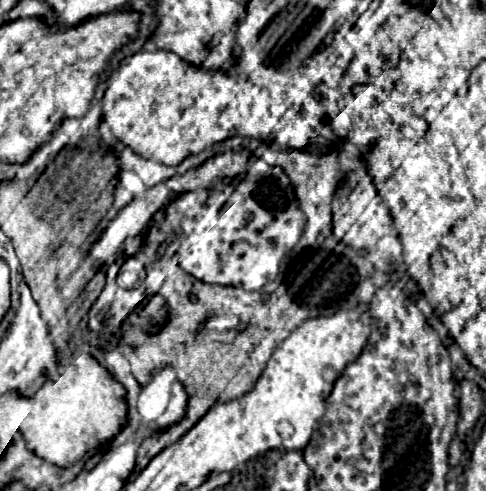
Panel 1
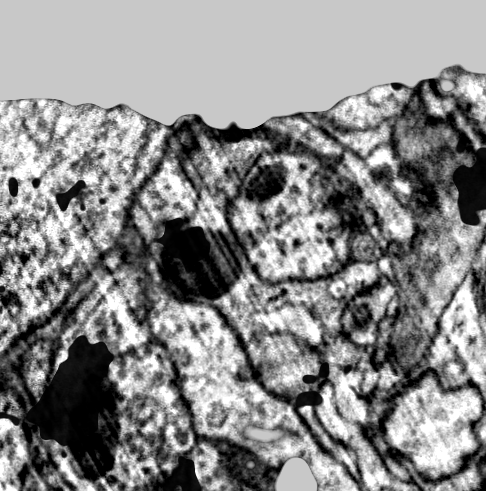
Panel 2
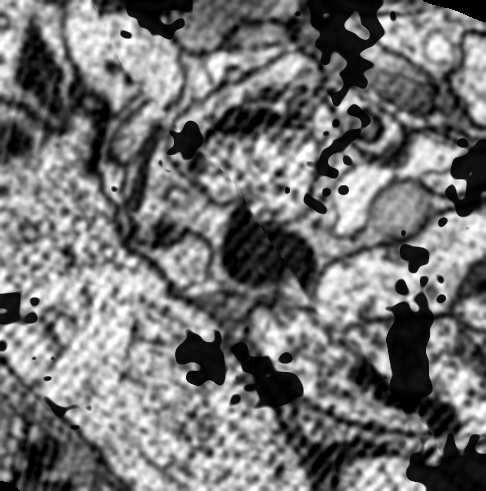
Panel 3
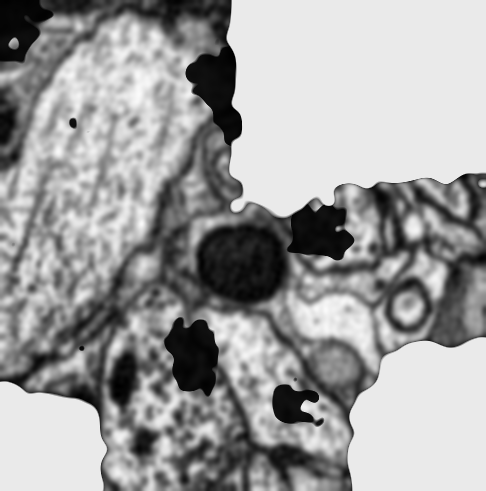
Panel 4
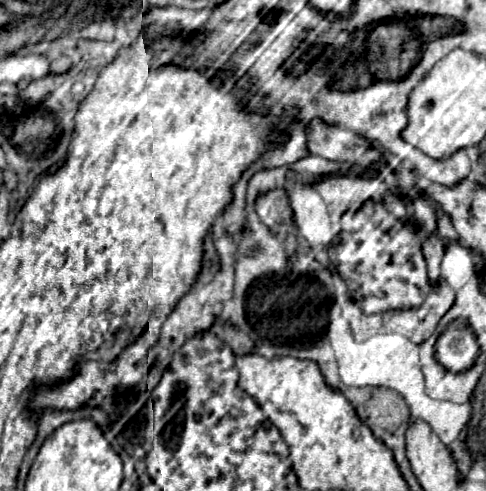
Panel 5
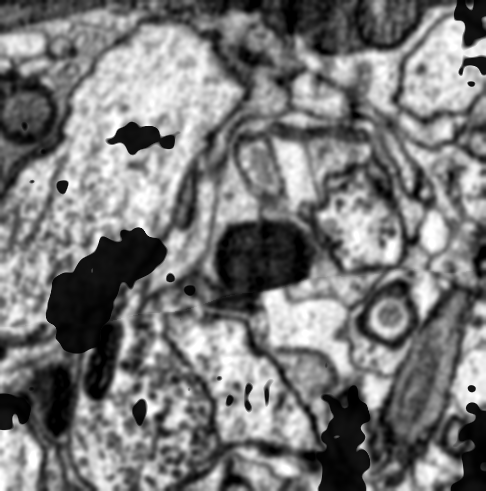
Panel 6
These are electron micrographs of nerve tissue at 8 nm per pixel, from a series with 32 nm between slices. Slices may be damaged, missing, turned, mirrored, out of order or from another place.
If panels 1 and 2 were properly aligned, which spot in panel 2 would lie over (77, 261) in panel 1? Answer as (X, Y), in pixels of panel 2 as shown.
(420, 240)

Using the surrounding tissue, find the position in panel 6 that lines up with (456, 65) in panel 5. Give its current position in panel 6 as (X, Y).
(450, 32)

